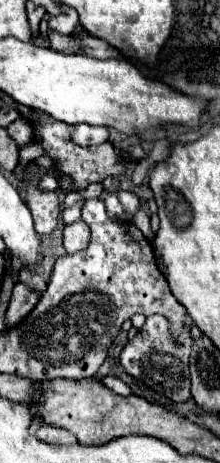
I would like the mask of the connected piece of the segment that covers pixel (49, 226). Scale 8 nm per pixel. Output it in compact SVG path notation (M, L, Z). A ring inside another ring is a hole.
M34 167L28 171L28 187L26 187L26 203L34 215L34 227L40 235L48 235L56 229L60 217L60 199L56 191L42 191L40 179L42 173Z

